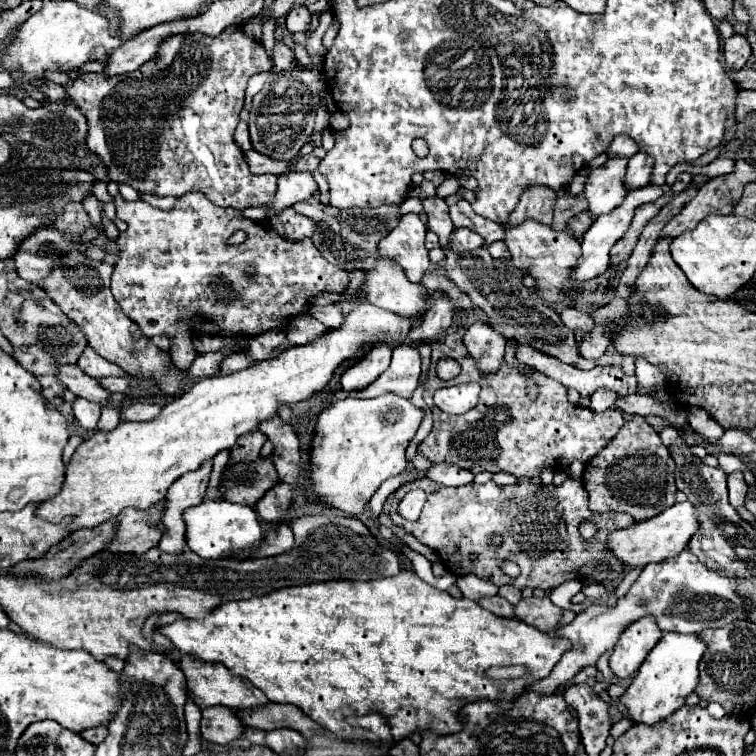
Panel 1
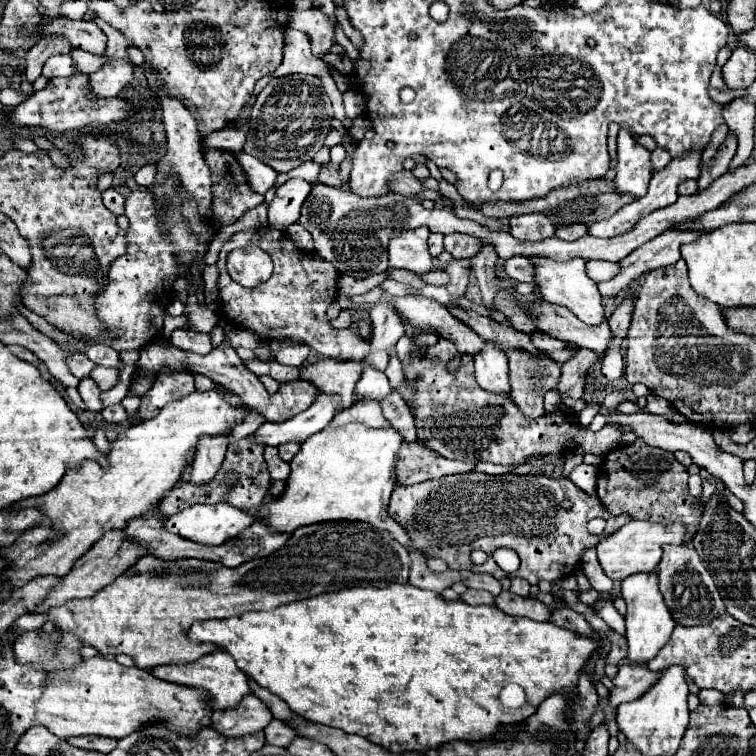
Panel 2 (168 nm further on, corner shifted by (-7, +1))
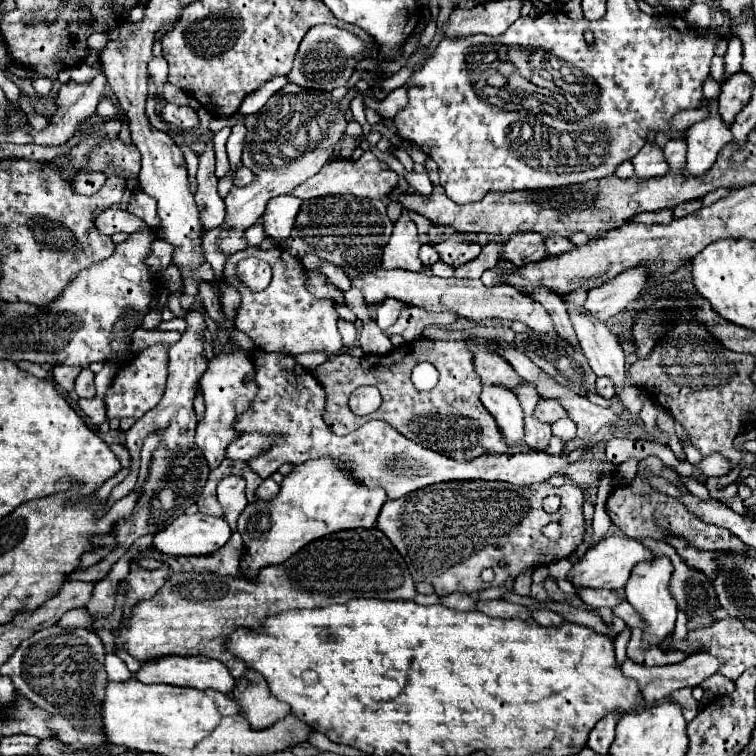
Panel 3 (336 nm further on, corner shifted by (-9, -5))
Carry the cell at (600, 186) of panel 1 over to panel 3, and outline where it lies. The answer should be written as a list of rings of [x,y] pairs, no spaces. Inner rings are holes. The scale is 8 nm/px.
[[[645,143],[643,149],[637,153],[637,157],[631,159],[635,165],[635,175],[639,179],[649,179],[649,177],[661,177],[667,175],[671,169],[665,163],[663,149],[657,147],[657,143]]]

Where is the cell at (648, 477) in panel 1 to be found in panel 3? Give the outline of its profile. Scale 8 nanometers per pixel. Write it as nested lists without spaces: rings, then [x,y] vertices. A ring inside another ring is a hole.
[[[647,457],[647,459],[639,461],[639,473],[637,473],[633,485],[615,489],[615,491],[609,495],[609,499],[607,499],[607,505],[605,505],[607,515],[611,517],[611,521],[613,521],[627,537],[633,537],[633,539],[639,539],[639,537],[665,539],[665,533],[671,533],[671,535],[677,535],[677,537],[687,539],[687,543],[691,543],[691,545],[695,545],[697,549],[703,549],[703,551],[735,551],[735,553],[747,555],[747,545],[743,545],[741,539],[737,539],[735,535],[731,535],[727,529],[717,527],[717,525],[703,523],[703,521],[697,519],[695,515],[691,515],[679,499],[673,499],[673,497],[669,497],[669,495],[663,495],[663,493],[655,491],[655,489],[649,485],[649,479],[651,479],[653,475],[655,475],[655,477],[661,475],[661,477],[665,477],[665,479],[677,483],[679,487],[683,487],[683,485],[677,481],[677,473],[671,471],[669,467],[665,467],[665,465],[661,463],[661,459],[657,459],[657,457]]]

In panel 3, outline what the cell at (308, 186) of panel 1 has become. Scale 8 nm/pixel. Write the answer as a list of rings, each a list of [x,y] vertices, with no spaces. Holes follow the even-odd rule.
[[[281,195],[281,197],[271,199],[267,203],[263,217],[261,217],[263,231],[277,241],[287,239],[293,225],[295,225],[295,217],[299,213],[299,207],[301,207],[301,201],[293,195]]]

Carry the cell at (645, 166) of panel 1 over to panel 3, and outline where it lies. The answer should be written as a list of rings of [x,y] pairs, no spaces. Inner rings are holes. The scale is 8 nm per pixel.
[[[671,139],[671,141],[667,141],[663,151],[665,151],[665,157],[669,161],[671,171],[679,171],[681,167],[685,167],[685,151],[687,151],[685,139]]]

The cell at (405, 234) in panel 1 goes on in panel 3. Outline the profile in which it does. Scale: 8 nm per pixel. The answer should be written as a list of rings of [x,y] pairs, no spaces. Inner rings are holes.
[[[403,213],[393,227],[389,243],[385,245],[385,251],[381,255],[381,267],[423,271],[425,267],[417,255],[419,249],[421,249],[421,243],[419,243],[417,225],[411,221],[407,213]]]

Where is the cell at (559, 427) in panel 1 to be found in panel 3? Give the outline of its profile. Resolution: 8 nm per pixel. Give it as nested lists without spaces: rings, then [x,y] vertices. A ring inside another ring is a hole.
[[[421,337],[413,343],[395,347],[387,355],[363,355],[361,359],[355,359],[347,351],[341,351],[339,355],[329,357],[323,365],[319,365],[315,369],[315,375],[327,391],[323,419],[337,435],[347,435],[371,419],[381,419],[407,439],[441,455],[449,455],[455,461],[477,459],[485,453],[531,451],[525,443],[519,443],[515,449],[509,447],[503,441],[495,419],[479,403],[481,381],[473,367],[473,353],[469,351],[465,341],[431,341]],[[421,361],[429,361],[439,371],[439,383],[429,393],[417,391],[411,383],[411,371]],[[361,385],[373,385],[383,395],[381,407],[367,417],[357,417],[347,405],[353,389]]]

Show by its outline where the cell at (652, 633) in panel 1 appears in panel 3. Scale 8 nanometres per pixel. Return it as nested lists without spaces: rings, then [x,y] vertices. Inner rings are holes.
[[[653,557],[653,563],[641,563],[633,567],[633,575],[629,577],[629,583],[625,585],[625,599],[637,609],[637,613],[647,623],[643,641],[649,645],[661,645],[675,629],[677,603],[669,591],[671,573],[673,573],[673,563],[669,557]]]

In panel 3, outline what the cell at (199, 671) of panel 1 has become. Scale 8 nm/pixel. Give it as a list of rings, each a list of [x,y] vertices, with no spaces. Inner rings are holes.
[[[179,655],[145,661],[145,665],[141,665],[135,673],[135,679],[145,685],[165,683],[195,689],[215,689],[221,693],[231,693],[235,683],[229,669],[215,659]]]

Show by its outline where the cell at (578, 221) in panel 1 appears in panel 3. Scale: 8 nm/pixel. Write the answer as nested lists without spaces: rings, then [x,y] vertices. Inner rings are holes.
[[[547,237],[545,239],[545,251],[549,251],[549,255],[561,255],[573,249],[573,243],[565,237]]]

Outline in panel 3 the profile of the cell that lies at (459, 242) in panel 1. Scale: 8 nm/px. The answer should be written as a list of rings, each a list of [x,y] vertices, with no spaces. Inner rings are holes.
[[[443,239],[433,243],[433,249],[439,253],[439,259],[451,267],[461,267],[481,253],[479,243],[467,243],[461,239]]]

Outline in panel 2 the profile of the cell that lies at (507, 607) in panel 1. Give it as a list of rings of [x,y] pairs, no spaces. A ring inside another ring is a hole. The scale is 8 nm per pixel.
[[[467,589],[467,591],[461,595],[461,601],[467,601],[469,605],[489,605],[489,607],[495,607],[495,595],[487,593],[487,591]]]

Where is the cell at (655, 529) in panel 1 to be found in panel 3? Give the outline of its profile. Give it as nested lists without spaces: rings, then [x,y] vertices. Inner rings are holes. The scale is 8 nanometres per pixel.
[[[605,535],[599,543],[589,547],[589,551],[571,567],[567,579],[573,583],[575,589],[613,589],[619,591],[625,587],[631,569],[641,561],[651,561],[653,553],[637,539],[629,539],[625,535],[609,537]]]

